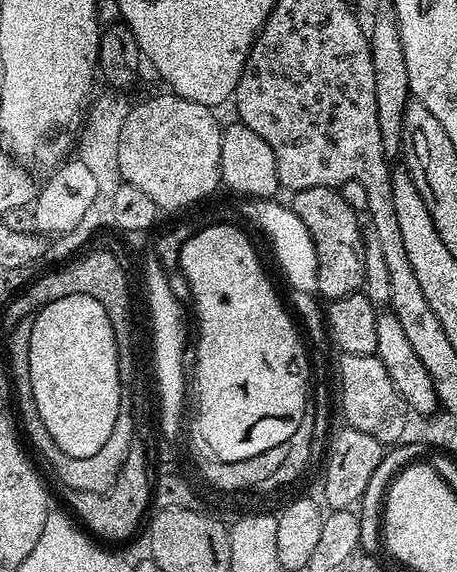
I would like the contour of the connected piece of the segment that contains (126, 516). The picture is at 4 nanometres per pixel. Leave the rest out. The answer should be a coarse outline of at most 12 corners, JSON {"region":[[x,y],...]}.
{"region":[[131,445],[110,490],[69,495],[95,539],[122,542],[152,502],[146,454]]}

